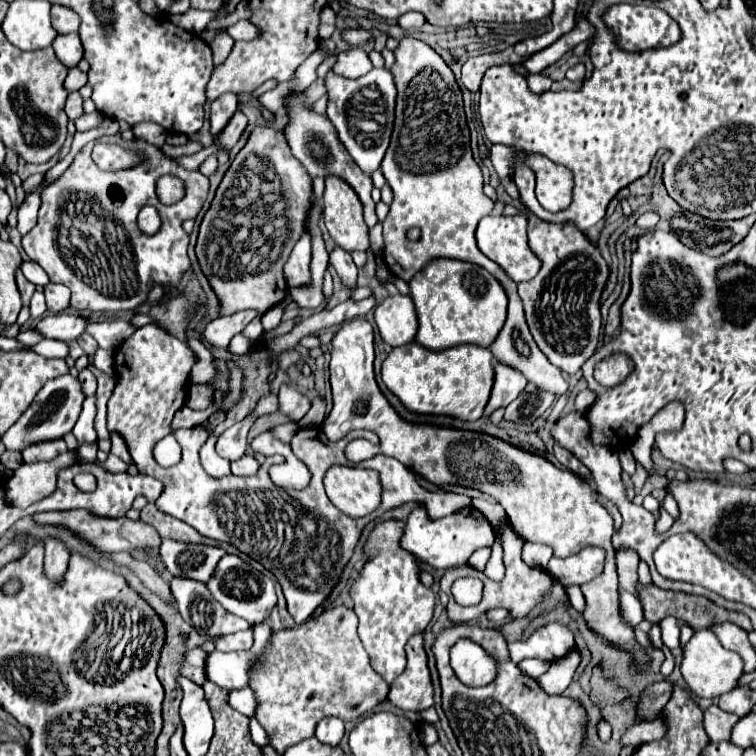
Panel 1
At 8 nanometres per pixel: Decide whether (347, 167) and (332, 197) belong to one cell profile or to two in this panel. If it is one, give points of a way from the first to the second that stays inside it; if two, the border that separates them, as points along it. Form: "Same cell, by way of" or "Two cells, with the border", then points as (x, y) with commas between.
Two cells, with the border (325, 179), (328, 173), (339, 174), (353, 188), (354, 193), (357, 193), (361, 203)

